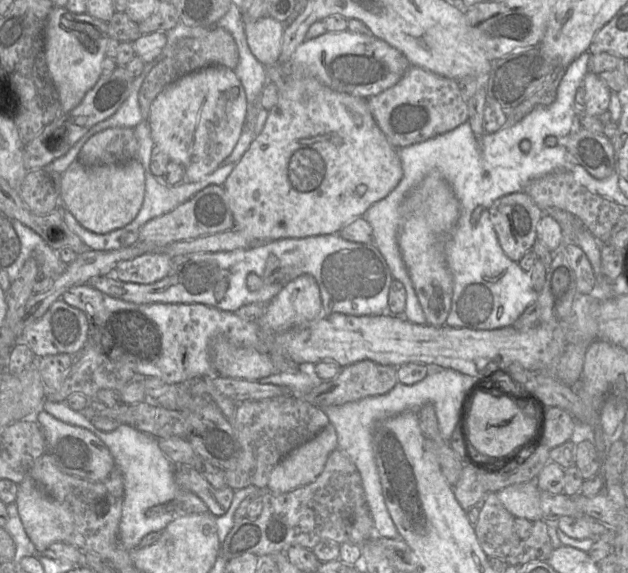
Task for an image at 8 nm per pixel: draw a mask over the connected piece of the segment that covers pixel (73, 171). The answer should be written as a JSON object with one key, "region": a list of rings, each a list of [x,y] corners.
{"region":[[[78,159],[60,175],[59,203],[87,230],[105,234],[129,224],[141,209],[145,195],[145,174],[141,163],[132,159],[122,163],[86,166]]]}

